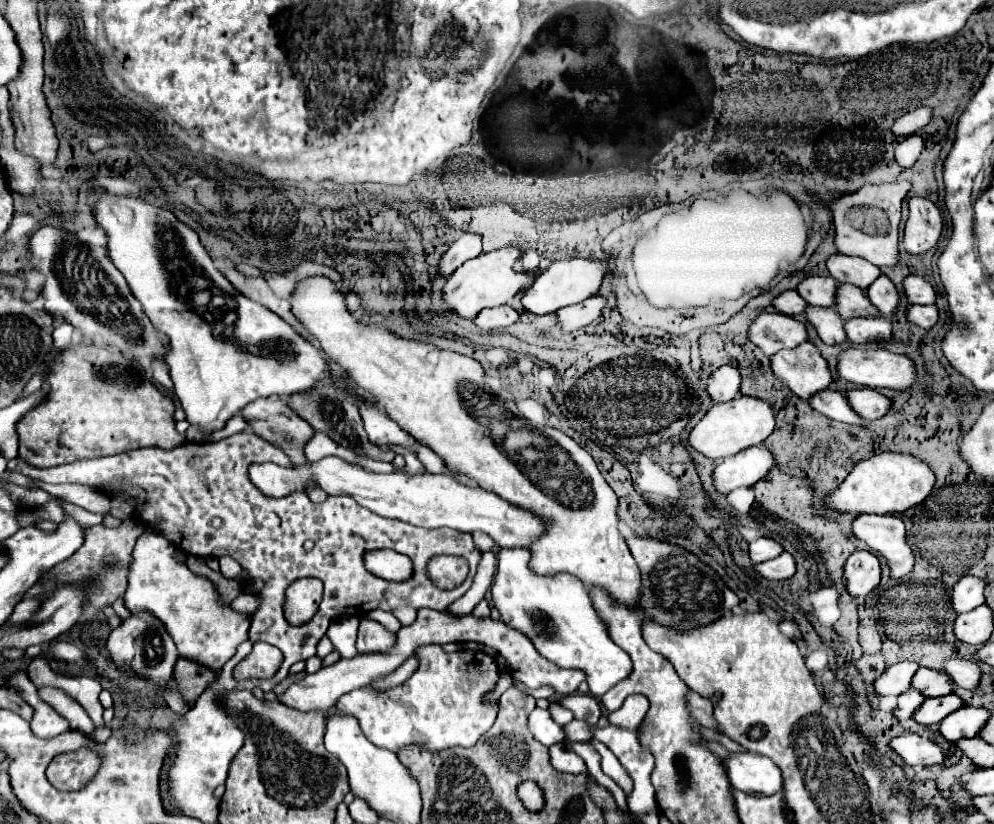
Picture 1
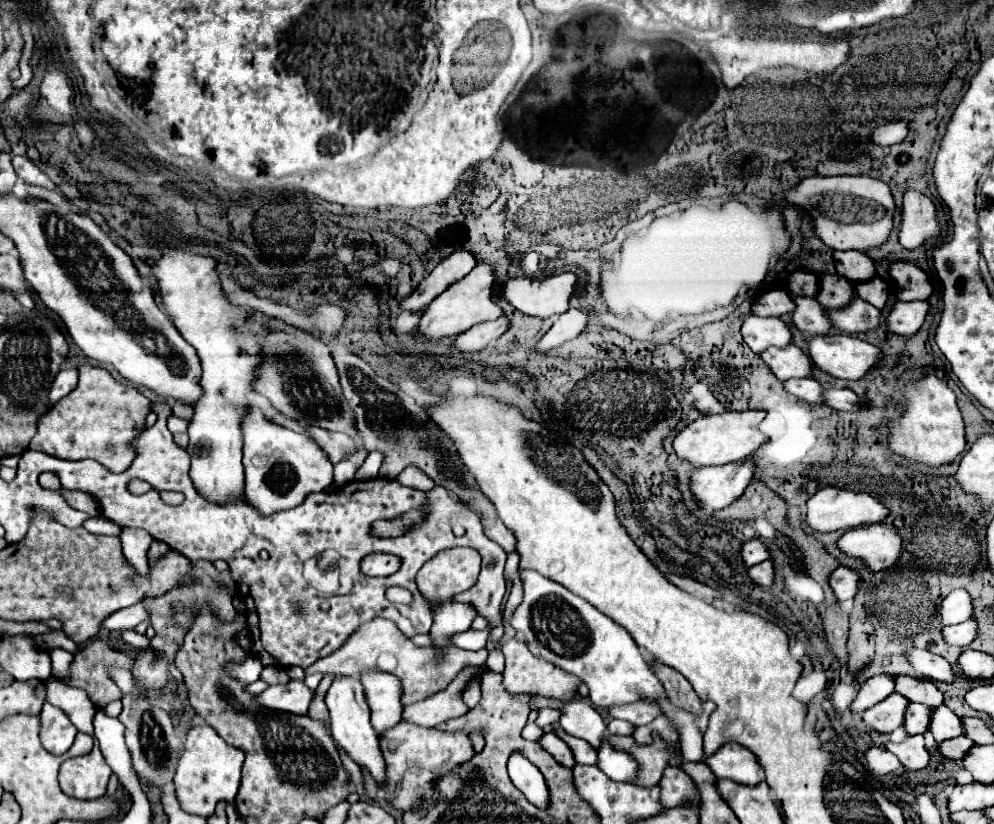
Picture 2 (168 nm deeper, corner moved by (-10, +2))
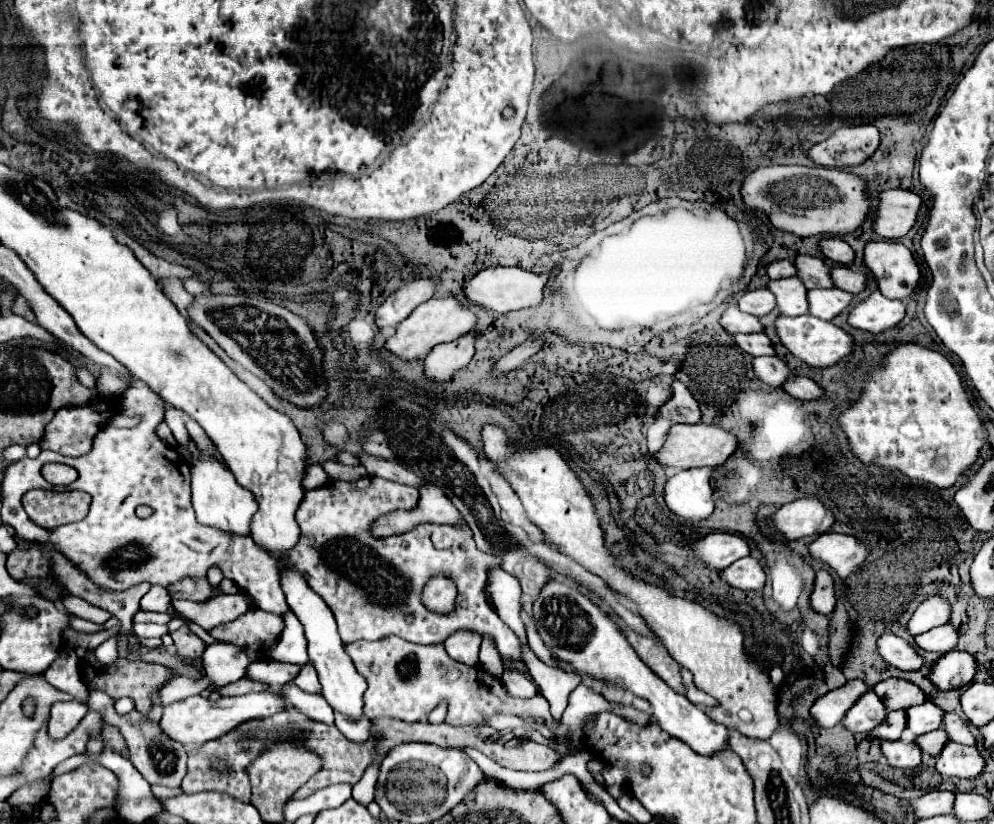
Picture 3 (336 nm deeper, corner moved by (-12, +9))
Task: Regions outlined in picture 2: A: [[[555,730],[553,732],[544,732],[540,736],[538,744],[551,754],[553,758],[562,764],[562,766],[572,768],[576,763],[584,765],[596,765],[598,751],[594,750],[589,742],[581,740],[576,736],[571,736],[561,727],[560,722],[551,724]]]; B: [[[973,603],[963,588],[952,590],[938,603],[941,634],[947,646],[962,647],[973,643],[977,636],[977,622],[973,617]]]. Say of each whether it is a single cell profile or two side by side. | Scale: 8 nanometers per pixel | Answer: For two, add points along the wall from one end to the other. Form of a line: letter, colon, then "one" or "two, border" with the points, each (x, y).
A: two, border (555, 733), (568, 747), (576, 762)
B: two, border (971, 617), (959, 623), (942, 627)

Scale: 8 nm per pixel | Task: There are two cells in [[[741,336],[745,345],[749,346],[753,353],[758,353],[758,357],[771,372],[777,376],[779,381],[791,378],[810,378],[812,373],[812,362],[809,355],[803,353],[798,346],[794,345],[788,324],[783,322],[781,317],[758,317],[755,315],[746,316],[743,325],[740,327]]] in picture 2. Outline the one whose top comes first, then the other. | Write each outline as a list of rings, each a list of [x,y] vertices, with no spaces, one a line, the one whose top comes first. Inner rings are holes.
[[[746,316],[740,331],[745,345],[753,353],[760,353],[771,346],[785,347],[792,344],[790,328],[781,317]]]
[[[793,343],[785,347],[771,346],[758,353],[758,357],[766,366],[769,366],[771,372],[777,376],[779,381],[811,377],[813,365],[809,355],[803,353]]]

